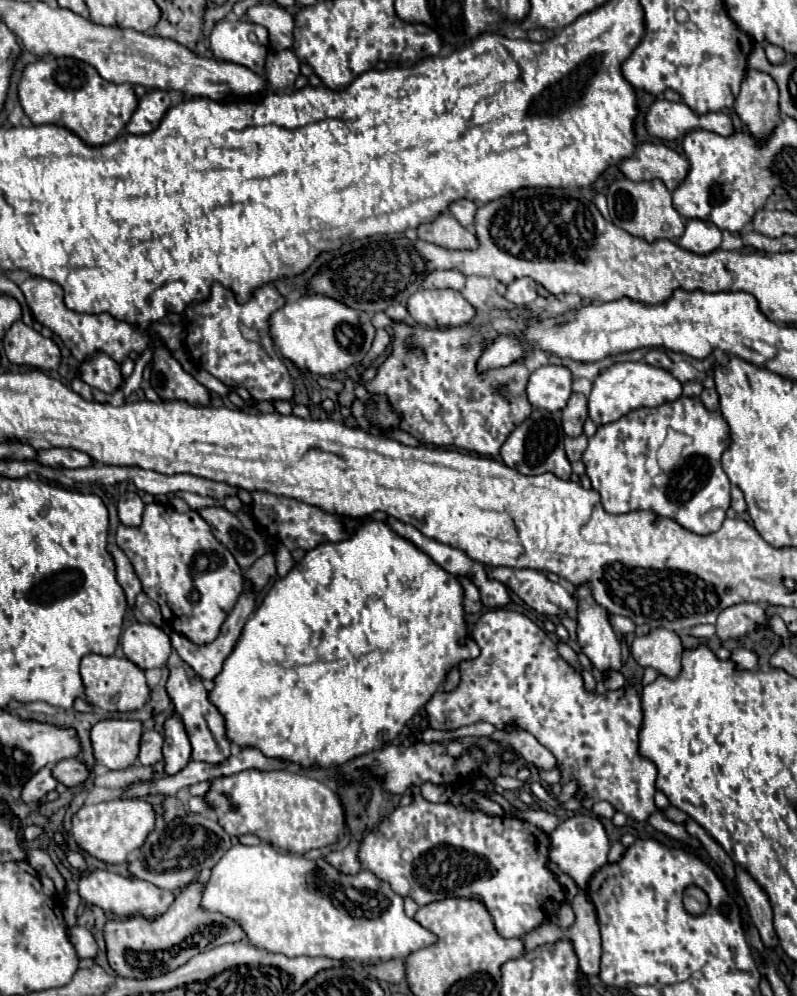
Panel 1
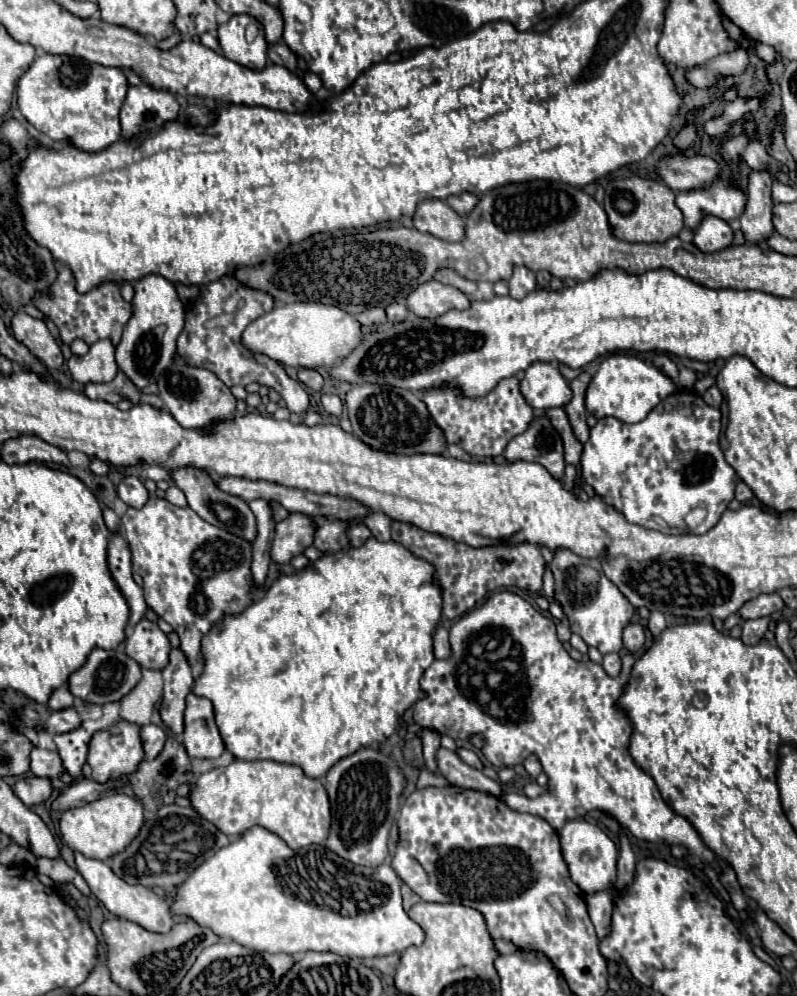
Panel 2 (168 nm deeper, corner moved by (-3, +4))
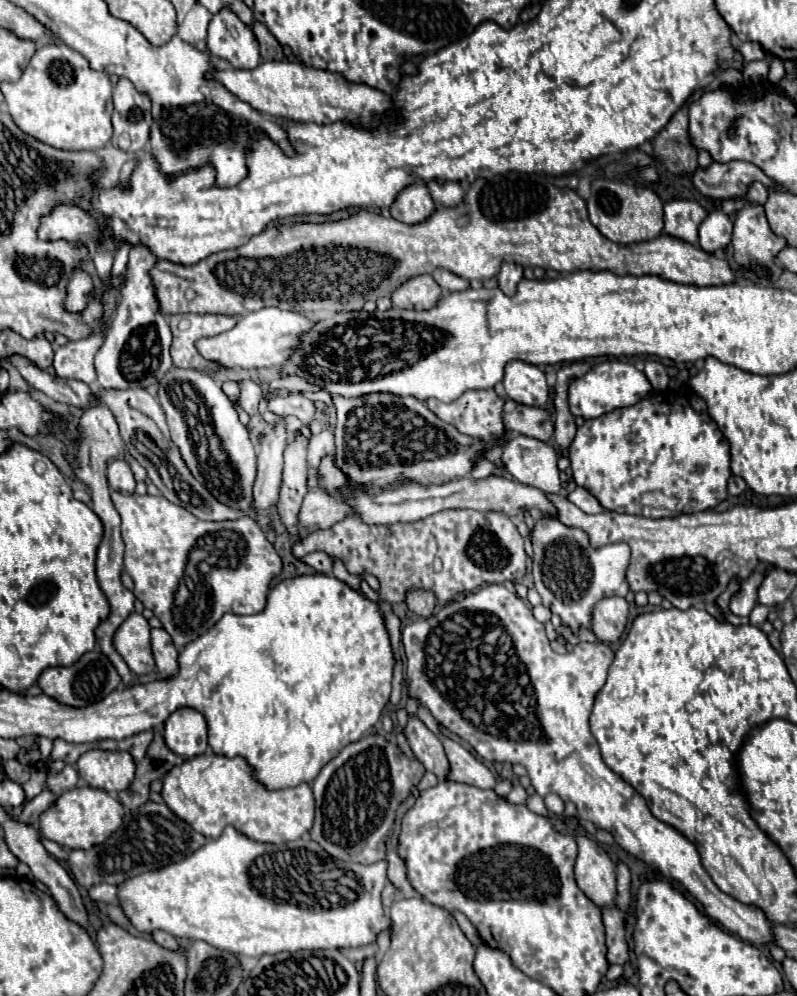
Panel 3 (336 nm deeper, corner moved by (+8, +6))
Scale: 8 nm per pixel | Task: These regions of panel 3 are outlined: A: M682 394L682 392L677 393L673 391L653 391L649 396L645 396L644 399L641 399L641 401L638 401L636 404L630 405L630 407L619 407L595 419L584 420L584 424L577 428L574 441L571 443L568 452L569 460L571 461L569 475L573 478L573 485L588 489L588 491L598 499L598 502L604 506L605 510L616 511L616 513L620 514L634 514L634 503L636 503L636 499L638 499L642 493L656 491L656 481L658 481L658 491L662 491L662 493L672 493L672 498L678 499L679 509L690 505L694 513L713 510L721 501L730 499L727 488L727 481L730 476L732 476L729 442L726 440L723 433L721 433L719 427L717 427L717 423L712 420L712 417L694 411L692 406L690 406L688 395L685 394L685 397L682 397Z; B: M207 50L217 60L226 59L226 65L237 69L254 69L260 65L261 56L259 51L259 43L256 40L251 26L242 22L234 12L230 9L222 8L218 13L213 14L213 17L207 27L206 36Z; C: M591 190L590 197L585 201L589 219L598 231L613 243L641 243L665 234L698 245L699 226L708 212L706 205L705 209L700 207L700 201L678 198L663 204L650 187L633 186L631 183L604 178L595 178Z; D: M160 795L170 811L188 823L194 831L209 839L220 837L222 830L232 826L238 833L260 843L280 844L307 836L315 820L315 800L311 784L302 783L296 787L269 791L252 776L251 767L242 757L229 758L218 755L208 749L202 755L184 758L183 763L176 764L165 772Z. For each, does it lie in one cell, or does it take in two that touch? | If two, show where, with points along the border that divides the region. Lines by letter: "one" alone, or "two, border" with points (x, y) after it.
A: one
B: one
C: two, border (663, 204), (662, 219), (663, 233)
D: one

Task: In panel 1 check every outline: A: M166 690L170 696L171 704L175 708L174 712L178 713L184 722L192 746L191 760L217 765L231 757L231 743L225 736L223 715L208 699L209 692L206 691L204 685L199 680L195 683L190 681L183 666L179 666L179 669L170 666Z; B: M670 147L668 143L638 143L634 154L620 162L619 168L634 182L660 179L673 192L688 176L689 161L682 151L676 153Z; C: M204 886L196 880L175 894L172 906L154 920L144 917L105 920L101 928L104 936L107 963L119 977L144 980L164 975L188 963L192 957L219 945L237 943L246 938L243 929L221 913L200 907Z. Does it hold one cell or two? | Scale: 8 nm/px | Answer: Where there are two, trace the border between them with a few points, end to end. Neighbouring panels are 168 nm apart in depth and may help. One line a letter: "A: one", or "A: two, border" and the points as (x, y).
A: one
B: one
C: one

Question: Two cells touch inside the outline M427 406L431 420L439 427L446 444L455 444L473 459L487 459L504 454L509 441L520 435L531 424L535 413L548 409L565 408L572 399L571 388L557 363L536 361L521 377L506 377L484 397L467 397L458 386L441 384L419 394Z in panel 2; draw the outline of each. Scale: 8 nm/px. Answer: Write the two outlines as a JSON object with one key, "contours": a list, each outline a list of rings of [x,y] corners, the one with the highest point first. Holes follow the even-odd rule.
{"contours":[[[[536,361],[520,377],[521,394],[535,413],[565,408],[572,399],[571,388],[557,363]]],[[[506,377],[484,397],[467,397],[458,386],[441,384],[426,389],[419,394],[423,404],[427,406],[431,420],[439,427],[446,439],[446,444],[455,444],[473,459],[487,459],[504,454],[509,441],[520,435],[531,424],[535,410],[527,404],[521,394],[520,377]]]]}

